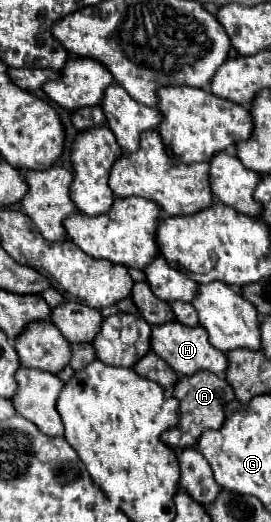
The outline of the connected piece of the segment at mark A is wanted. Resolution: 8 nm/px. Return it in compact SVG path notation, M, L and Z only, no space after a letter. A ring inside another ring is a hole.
M196 372L194 376L180 378L178 384L174 386L174 398L180 400L180 410L182 410L180 432L178 432L178 428L172 428L162 434L162 442L166 442L174 450L194 448L198 444L202 432L222 428L222 424L226 420L226 404L230 400L236 400L234 388L228 384L228 380L220 378L212 372Z

